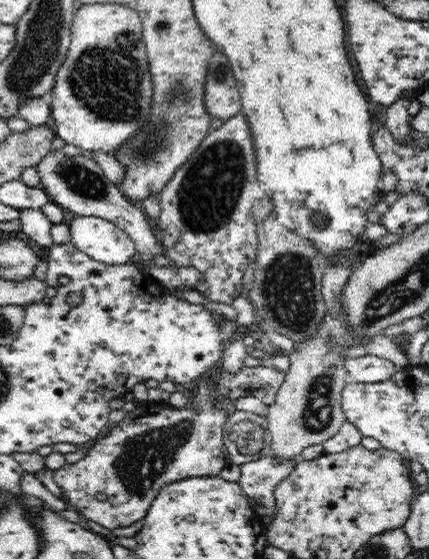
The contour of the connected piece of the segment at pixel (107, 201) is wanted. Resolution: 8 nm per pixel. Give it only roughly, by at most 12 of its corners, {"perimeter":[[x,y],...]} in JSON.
{"perimeter":[[49,152],[40,186],[70,216],[100,217],[143,266],[166,255],[141,205],[91,156]]}

